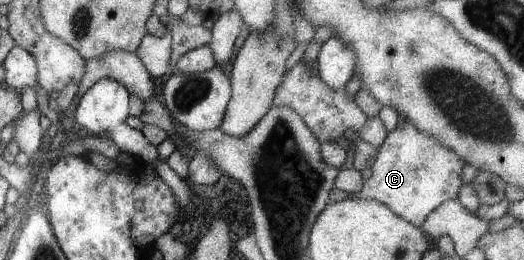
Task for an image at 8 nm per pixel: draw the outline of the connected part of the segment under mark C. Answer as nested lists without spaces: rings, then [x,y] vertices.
[[[400,118],[400,121],[387,132],[384,141],[377,147],[374,163],[370,167],[370,178],[363,180],[362,189],[355,196],[365,200],[376,200],[404,221],[419,227],[426,216],[443,201],[457,197],[458,187],[462,183],[459,173],[464,163],[465,161],[458,157],[454,150],[440,145],[436,138],[416,129],[408,120]]]

